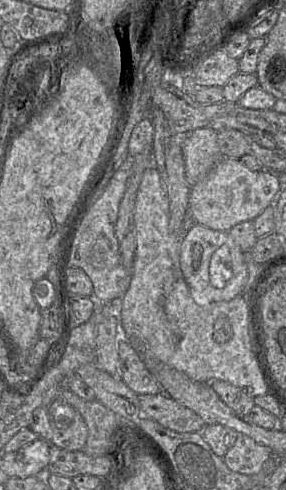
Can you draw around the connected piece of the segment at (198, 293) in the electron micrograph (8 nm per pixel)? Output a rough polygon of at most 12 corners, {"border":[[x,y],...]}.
{"border":[[192,225],[180,265],[194,301],[245,291],[244,251],[229,232]]}

